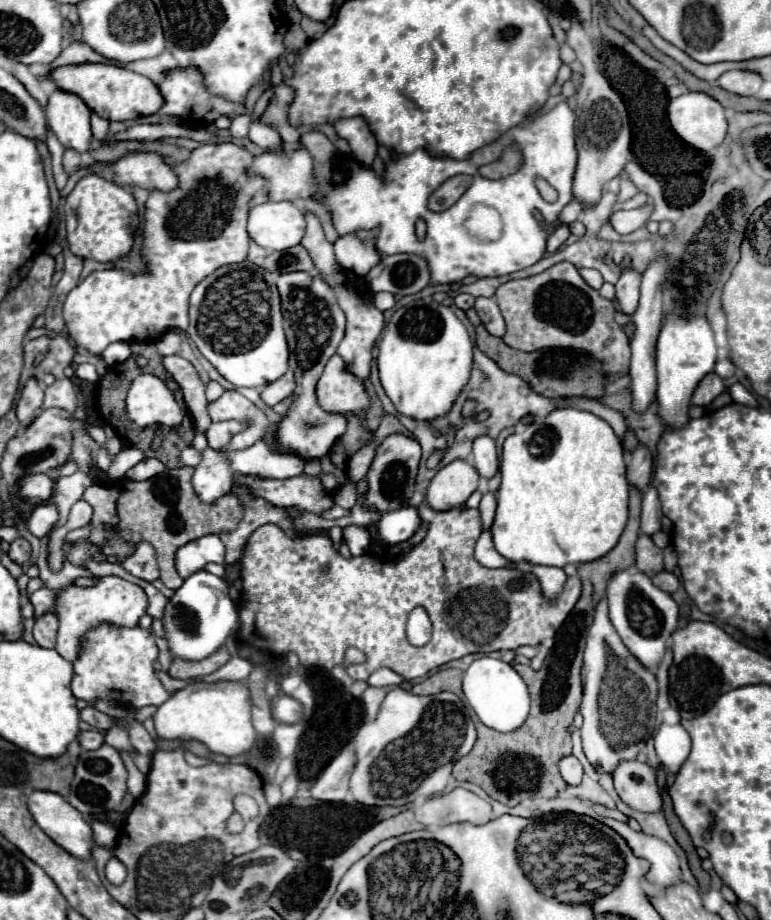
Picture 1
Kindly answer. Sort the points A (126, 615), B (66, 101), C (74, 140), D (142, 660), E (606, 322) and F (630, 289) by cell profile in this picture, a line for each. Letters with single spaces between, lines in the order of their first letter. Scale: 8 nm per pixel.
A
B C
D
E
F

